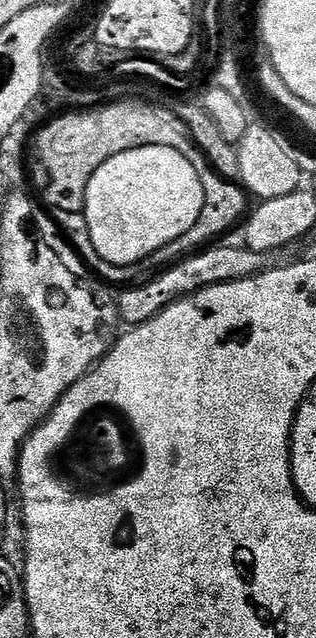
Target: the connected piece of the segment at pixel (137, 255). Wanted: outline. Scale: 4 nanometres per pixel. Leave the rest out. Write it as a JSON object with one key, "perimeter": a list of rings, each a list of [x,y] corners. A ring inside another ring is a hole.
{"perimeter":[[[143,144],[116,152],[100,170],[92,174],[86,187],[86,221],[92,238],[92,246],[104,262],[112,262],[115,269],[121,270],[129,264],[141,265],[160,246],[168,246],[168,242],[176,242],[200,218],[200,210],[204,210],[204,186],[200,182],[200,174],[196,174],[196,166],[180,154],[180,150],[172,150],[159,144]]]}

